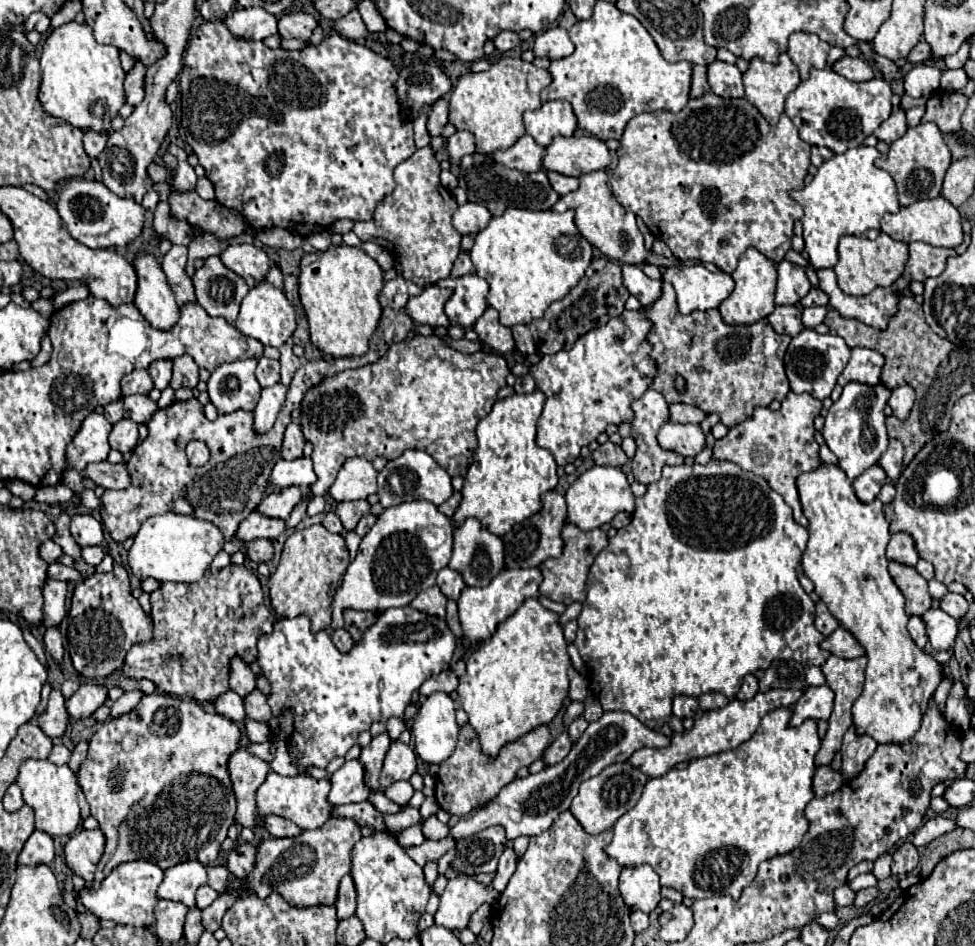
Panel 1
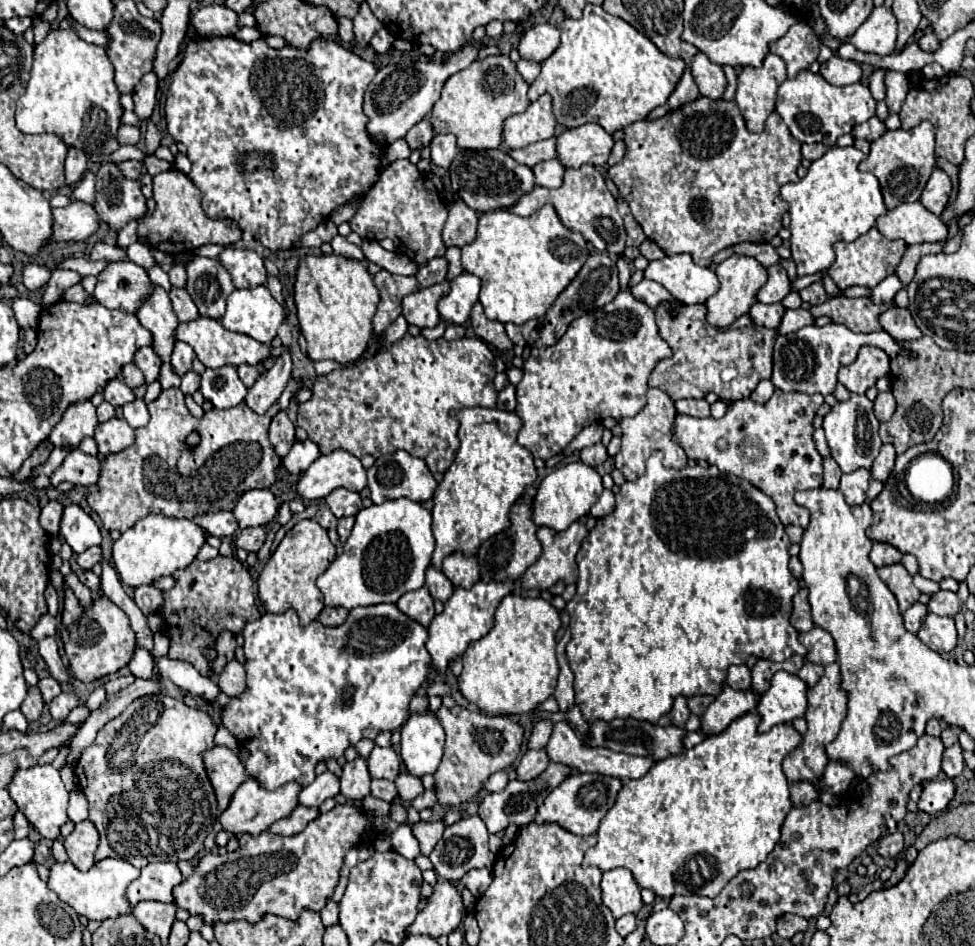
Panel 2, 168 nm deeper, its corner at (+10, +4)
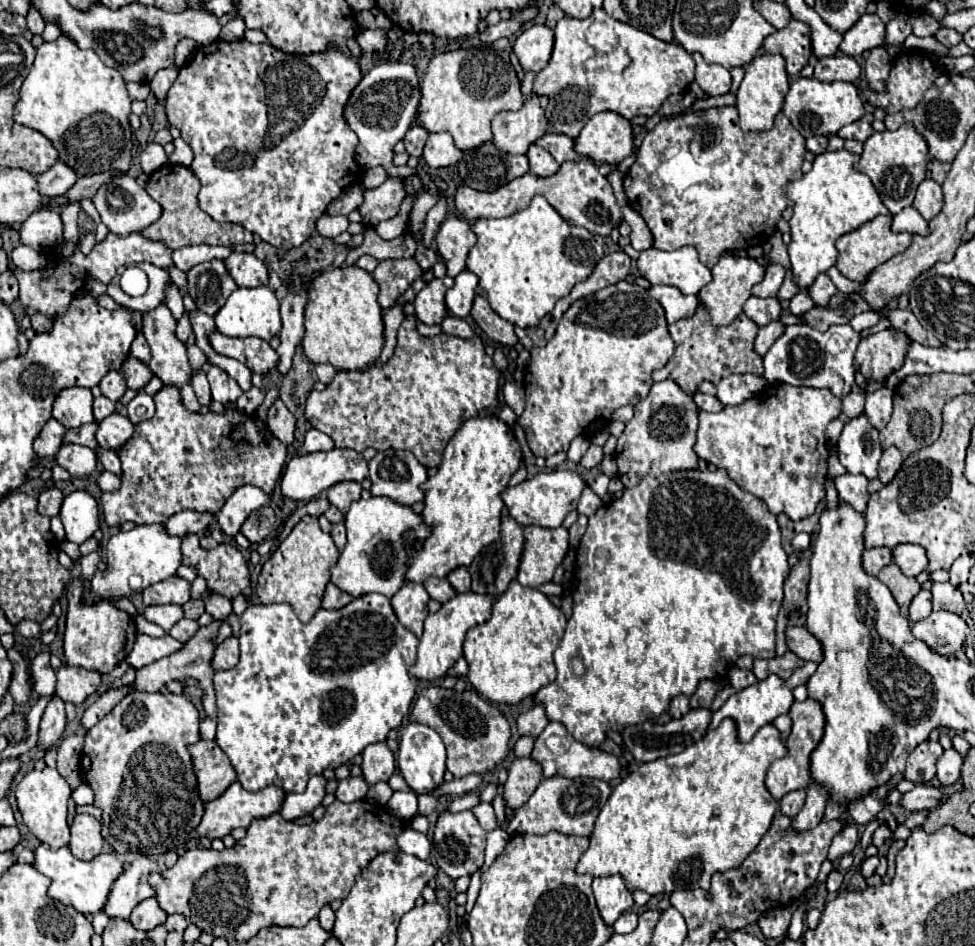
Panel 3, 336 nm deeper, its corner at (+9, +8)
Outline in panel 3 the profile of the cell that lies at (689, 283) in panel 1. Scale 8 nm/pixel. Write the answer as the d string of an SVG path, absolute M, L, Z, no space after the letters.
M694 246L672 252L648 248L640 252L638 270L650 284L676 286L682 294L698 294L712 282L712 272L698 260Z

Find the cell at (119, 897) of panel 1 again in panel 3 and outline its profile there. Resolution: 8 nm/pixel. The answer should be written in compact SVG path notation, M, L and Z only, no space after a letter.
M40 844L36 848L34 856L36 856L36 862L34 862L36 870L52 880L52 884L48 888L48 896L54 900L60 900L66 906L72 906L74 910L78 910L84 916L96 914L104 908L116 878L124 872L124 864L120 862L120 858L116 854L98 854L96 858L84 862L84 860L78 860L70 852L68 846L50 850L50 846Z

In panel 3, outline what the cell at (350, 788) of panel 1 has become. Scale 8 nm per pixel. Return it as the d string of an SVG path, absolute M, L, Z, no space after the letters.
M312 776L308 780L308 786L302 794L288 794L280 814L286 820L294 820L294 818L302 818L306 814L312 814L312 810L322 802L326 794L326 778L324 776Z

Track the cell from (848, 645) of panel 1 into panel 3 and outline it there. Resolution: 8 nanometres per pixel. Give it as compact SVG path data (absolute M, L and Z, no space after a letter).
M800 626L786 628L786 642L788 642L788 648L794 654L798 654L802 660L812 660L820 664L824 658L820 640L814 634L810 634L808 628L800 628Z

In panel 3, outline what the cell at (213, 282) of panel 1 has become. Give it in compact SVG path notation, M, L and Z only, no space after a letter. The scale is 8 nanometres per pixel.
M222 260L196 264L192 270L188 270L186 276L188 292L194 304L208 316L214 316L224 306L226 298L238 288Z

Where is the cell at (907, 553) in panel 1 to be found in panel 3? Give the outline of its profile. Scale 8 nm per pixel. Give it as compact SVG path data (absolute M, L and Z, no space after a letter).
M868 548L862 554L862 564L868 574L878 574L884 566L892 562L892 550L890 548Z

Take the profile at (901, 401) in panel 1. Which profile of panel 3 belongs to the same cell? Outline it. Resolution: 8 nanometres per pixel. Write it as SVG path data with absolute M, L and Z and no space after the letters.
M878 388L870 394L866 394L866 408L864 414L872 422L874 428L882 430L882 426L888 424L892 416L892 390L890 388Z

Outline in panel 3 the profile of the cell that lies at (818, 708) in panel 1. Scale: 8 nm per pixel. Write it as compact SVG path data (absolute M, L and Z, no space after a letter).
M770 674L766 680L756 682L754 686L748 686L748 688L744 688L744 690L734 692L734 694L722 704L722 708L720 708L718 712L714 712L708 730L718 728L718 724L720 724L724 718L732 718L732 720L736 720L736 724L738 724L738 738L740 738L740 742L750 742L752 736L754 736L764 724L774 722L774 720L776 720L778 716L782 716L782 714L788 714L792 704L794 704L794 694L792 694L792 690L788 688L788 684L786 684L780 676Z

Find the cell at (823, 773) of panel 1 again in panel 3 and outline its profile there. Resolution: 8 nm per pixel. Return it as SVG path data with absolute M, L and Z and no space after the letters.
M794 790L788 792L782 800L780 800L780 812L786 816L796 816L800 812L800 808L804 806L806 800L806 790Z

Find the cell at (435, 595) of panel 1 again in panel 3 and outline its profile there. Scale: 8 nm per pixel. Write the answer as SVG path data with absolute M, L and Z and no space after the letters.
M406 582L392 598L392 608L394 608L398 620L408 630L418 634L418 638L422 636L422 626L428 616L428 600L430 600L430 596L428 596L426 588L416 582Z

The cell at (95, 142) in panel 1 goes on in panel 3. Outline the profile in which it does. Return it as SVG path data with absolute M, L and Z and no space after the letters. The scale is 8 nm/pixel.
M56 162L48 172L40 174L36 180L40 186L40 194L50 198L50 196L66 194L74 186L74 182L78 180L78 174L68 164Z

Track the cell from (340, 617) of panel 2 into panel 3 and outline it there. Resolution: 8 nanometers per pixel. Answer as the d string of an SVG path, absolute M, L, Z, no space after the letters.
M328 584L326 586L324 600L322 600L322 608L326 608L326 610L340 610L340 608L344 608L350 602L352 602L350 594L338 590L334 584Z

